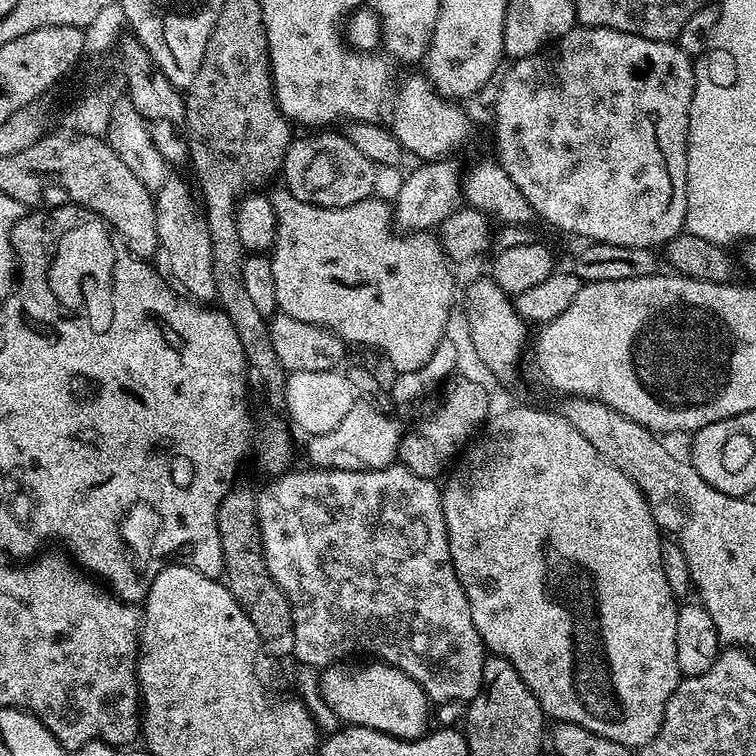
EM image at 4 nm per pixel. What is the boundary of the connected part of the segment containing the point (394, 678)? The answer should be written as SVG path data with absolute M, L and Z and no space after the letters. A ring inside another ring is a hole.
M356 662L330 664L319 673L322 698L326 698L326 702L340 721L353 728L369 728L385 732L396 736L399 740L417 740L419 736L423 736L429 731L428 707L430 707L430 701L422 690L422 686L418 682L414 682L414 678L410 678L392 664L383 662L352 663Z

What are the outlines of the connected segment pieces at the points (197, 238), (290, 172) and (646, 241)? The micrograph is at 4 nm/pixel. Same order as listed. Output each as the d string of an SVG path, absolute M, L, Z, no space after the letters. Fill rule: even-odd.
M176 174L169 175L165 184L154 192L156 217L158 218L158 242L162 257L164 256L165 262L168 263L169 273L167 272L167 275L193 301L212 302L216 299L214 254L208 233L208 222L202 218L202 212L198 207L198 200L194 192L193 196L191 190L188 189L187 182L179 180Z
M320 130L317 136L299 137L299 146L289 148L284 156L282 169L283 183L288 192L294 194L307 204L317 204L323 208L341 208L350 206L354 202L362 202L373 195L376 188L377 165L372 163L354 142L350 142L347 135L340 136L336 130Z
M577 26L572 31L567 32L562 39L549 43L547 47L539 52L535 52L532 56L515 61L511 67L512 69L509 72L505 71L502 75L502 86L498 90L498 98L494 105L494 111L496 111L497 152L495 155L498 157L500 168L506 170L510 182L514 182L514 186L518 186L522 198L526 198L526 202L530 202L533 213L539 219L541 216L546 223L553 224L554 227L561 228L564 232L573 232L576 236L585 236L583 239L588 242L613 244L614 246L638 246L639 248L650 248L653 250L668 244L679 232L685 231L684 219L686 218L686 206L688 205L688 123L690 122L690 106L692 105L692 95L694 94L696 69L694 67L693 57L687 56L680 49L679 43L671 40L651 40L650 38L642 38L641 36L626 34L618 30L610 30L609 28L586 28Z

